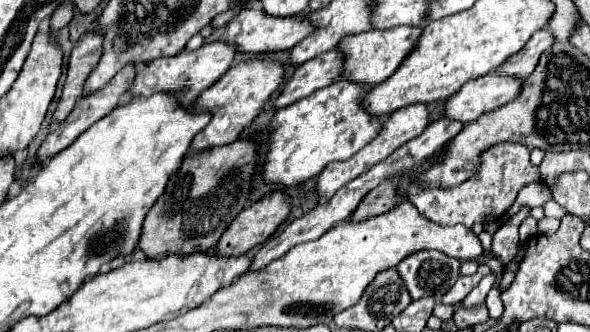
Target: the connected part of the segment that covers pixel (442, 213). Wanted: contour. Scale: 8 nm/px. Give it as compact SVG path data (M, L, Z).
M501 143L497 147L491 147L485 155L481 155L481 167L479 171L467 179L465 183L449 189L423 189L417 179L405 179L403 193L407 193L407 199L419 209L421 215L427 219L439 223L439 225L465 225L471 227L473 223L489 223L495 219L501 219L507 209L515 203L517 193L527 183L539 181L539 167L531 165L529 161L529 149L521 143Z

